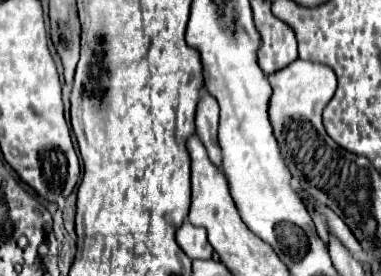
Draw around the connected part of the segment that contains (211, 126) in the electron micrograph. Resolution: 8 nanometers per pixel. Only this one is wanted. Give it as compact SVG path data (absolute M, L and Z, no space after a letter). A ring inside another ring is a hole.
M203 90L203 96L201 96L201 102L199 102L199 110L197 110L197 120L195 122L197 122L197 136L205 144L211 162L217 168L221 168L221 148L219 148L219 140L217 140L219 106L211 98L211 94L207 94L205 90Z

